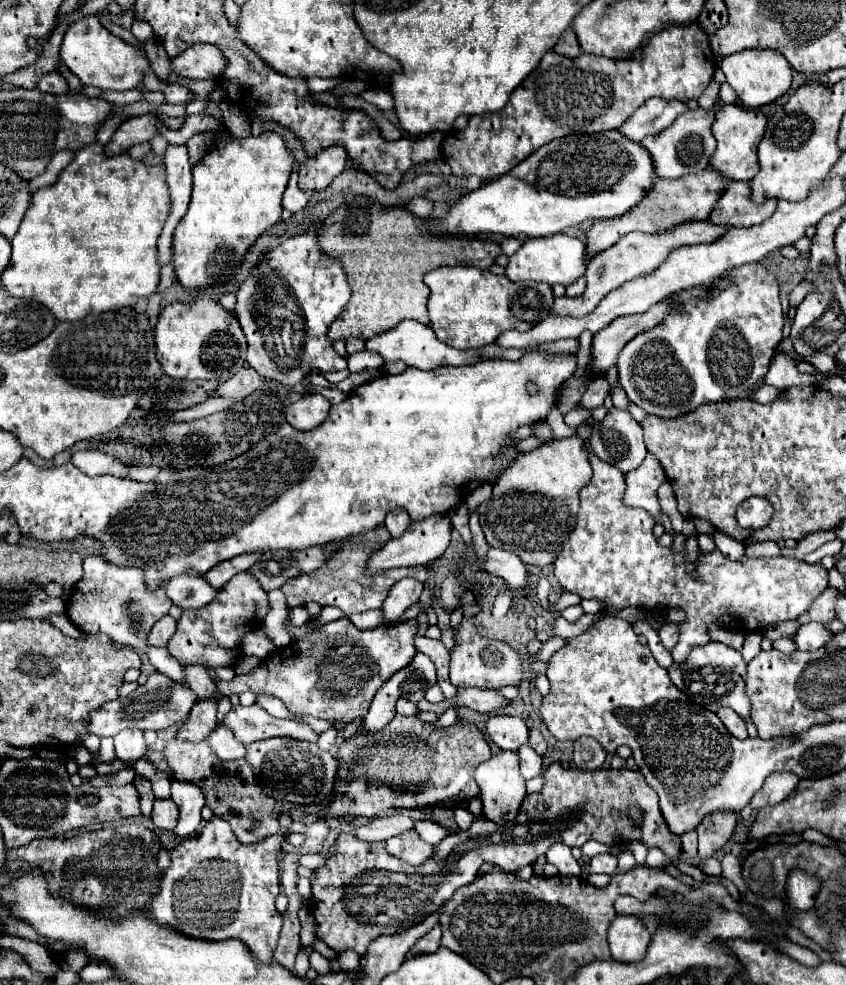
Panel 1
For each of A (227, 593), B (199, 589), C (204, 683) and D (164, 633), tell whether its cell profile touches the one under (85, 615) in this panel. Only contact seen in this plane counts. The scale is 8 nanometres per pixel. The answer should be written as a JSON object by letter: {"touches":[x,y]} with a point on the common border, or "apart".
{"A":{"touches":[174,658]},"B":{"touches":[167,595]},"C":{"touches":[185,676]},"D":{"touches":[150,630]}}

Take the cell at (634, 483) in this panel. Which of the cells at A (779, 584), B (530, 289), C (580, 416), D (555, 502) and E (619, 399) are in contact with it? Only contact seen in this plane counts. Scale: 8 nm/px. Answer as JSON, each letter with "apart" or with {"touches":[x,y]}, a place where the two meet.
{"A":{"touches":[635,507]},"B":"apart","C":"apart","D":"apart","E":"apart"}

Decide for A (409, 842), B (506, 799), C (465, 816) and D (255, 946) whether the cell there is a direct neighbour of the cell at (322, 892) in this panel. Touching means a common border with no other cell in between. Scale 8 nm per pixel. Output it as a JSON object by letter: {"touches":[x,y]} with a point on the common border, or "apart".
{"A":{"touches":[405,861]},"B":{"touches":[507,821]},"C":{"touches":[469,827]},"D":"apart"}

